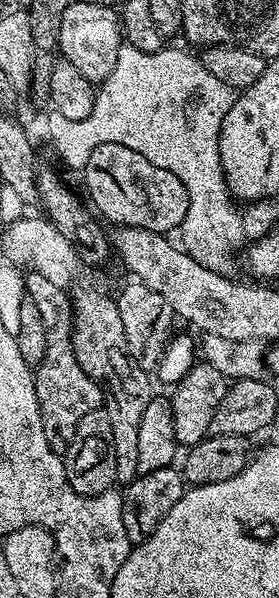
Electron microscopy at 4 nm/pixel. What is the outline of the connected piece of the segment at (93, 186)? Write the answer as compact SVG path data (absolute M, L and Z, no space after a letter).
M108 143L99 145L87 157L83 165L85 171L85 191L89 194L88 202L92 210L102 220L110 219L113 225L122 227L142 227L145 230L162 233L176 232L189 208L189 194L167 169L159 169L143 153L127 149L127 145Z

